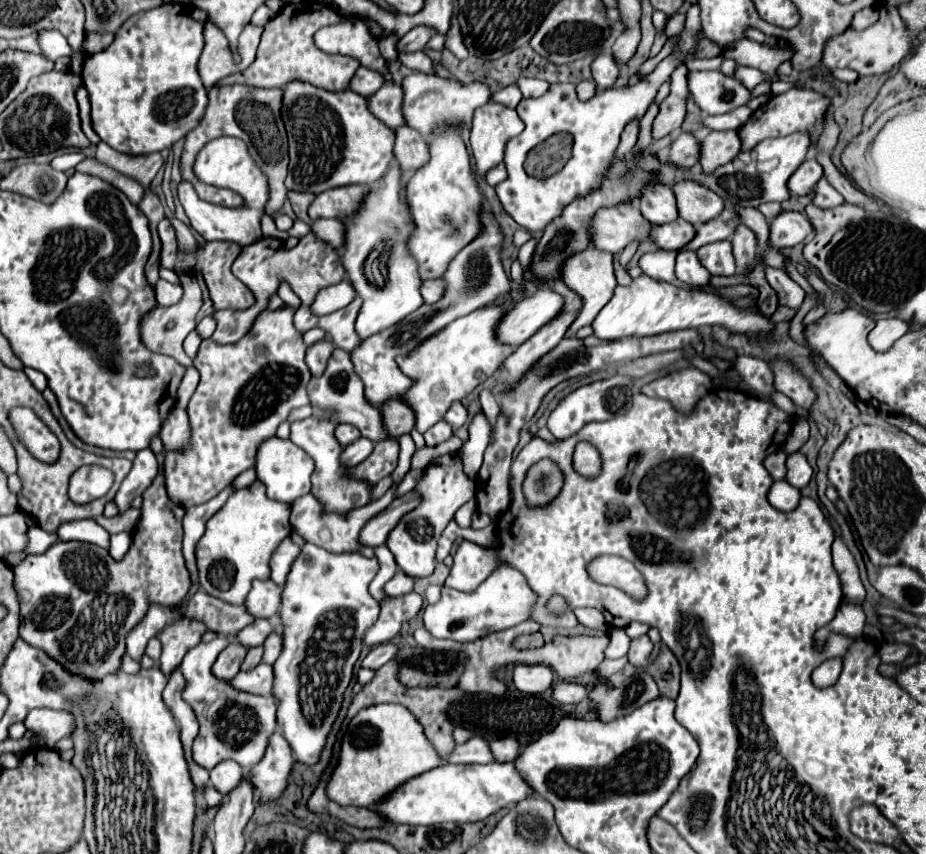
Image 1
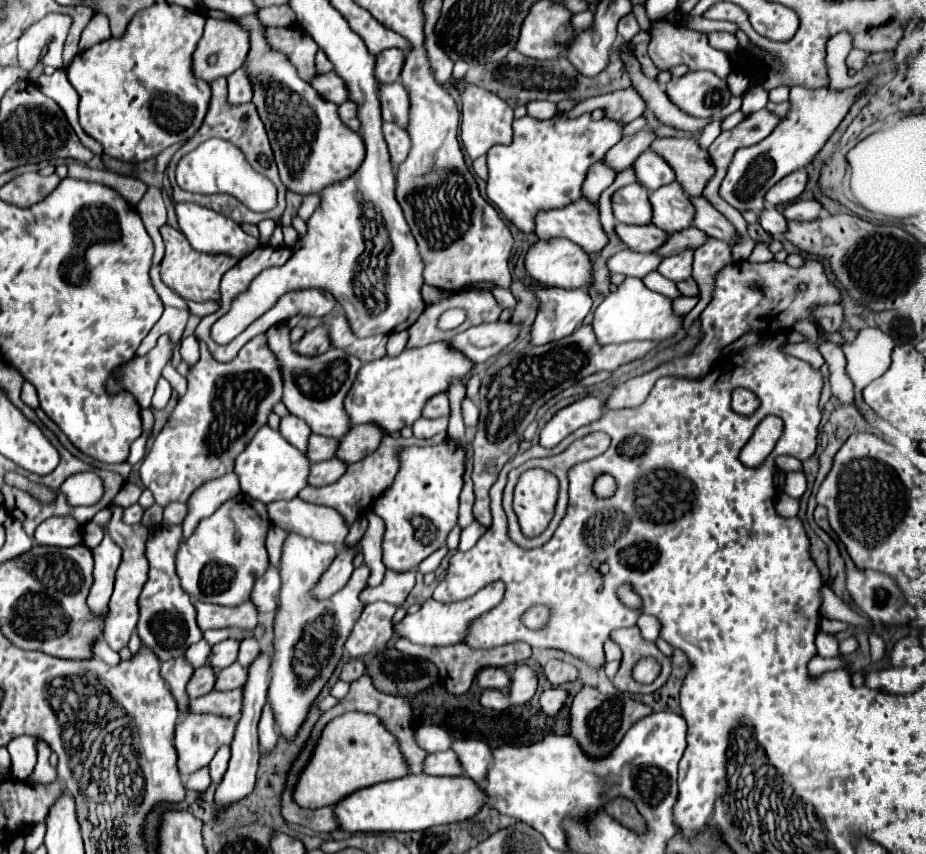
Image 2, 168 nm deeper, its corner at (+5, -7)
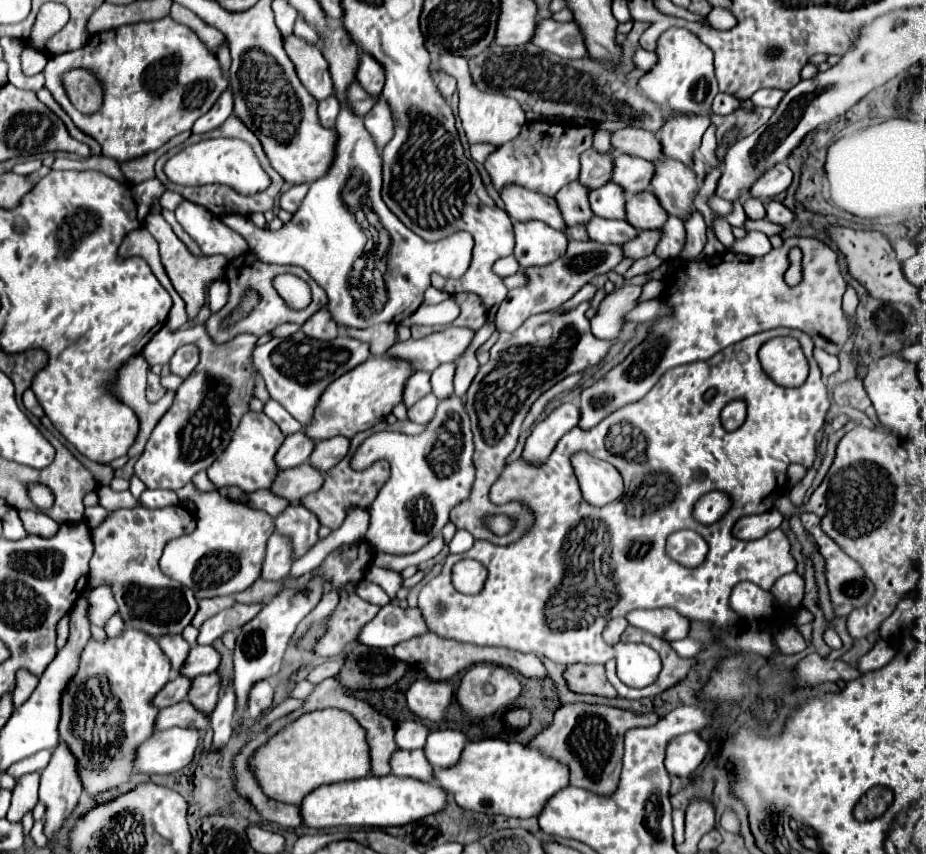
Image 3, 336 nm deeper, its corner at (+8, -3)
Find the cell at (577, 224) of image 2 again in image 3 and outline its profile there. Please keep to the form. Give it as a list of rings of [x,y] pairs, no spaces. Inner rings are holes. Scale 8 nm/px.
[[[508,184],[508,188],[500,190],[500,198],[504,202],[504,210],[512,220],[540,220],[556,230],[566,230],[564,220],[556,208],[554,198],[542,196],[538,192],[528,192],[516,184]]]

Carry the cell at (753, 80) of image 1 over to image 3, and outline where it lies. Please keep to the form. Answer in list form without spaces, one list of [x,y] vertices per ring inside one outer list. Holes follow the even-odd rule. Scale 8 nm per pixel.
[[[758,90],[754,96],[752,96],[752,102],[756,106],[768,106],[768,108],[776,108],[780,104],[784,96],[784,90]]]

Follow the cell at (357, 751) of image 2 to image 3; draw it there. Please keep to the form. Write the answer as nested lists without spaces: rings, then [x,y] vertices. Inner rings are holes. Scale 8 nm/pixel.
[[[314,710],[284,726],[250,758],[250,772],[262,792],[272,800],[300,804],[306,794],[322,784],[356,780],[370,774],[366,734],[360,724],[342,710]]]

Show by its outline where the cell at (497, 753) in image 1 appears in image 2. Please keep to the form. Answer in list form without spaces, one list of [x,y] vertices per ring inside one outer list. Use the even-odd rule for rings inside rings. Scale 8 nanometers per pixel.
[[[453,740],[451,748],[457,752],[465,774],[481,784],[487,776],[487,768],[491,766],[493,748],[481,740]]]

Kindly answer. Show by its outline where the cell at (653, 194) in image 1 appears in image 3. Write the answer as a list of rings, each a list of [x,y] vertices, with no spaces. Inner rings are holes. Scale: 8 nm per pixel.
[[[608,182],[602,188],[596,188],[588,194],[588,202],[592,206],[594,216],[600,218],[624,218],[624,190],[616,184]]]

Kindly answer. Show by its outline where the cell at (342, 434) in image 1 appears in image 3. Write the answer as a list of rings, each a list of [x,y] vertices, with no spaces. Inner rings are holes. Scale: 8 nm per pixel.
[[[302,432],[286,436],[284,444],[276,452],[276,466],[278,466],[278,470],[296,468],[296,466],[308,462],[312,448],[314,448],[314,442],[308,436],[304,436]]]

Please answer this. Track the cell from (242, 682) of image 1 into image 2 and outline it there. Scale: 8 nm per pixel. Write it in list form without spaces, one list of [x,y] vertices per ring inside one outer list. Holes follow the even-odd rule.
[[[235,688],[235,690],[227,690],[227,692],[209,692],[201,698],[191,700],[189,704],[191,712],[213,712],[213,714],[221,714],[221,716],[231,716],[231,718],[239,718],[239,712],[243,710],[243,688]]]

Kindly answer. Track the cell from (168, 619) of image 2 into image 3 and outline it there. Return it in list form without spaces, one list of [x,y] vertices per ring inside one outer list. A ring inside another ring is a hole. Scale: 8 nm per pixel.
[[[182,504],[154,510],[146,506],[120,508],[110,512],[100,526],[92,528],[94,556],[90,560],[90,586],[96,588],[110,584],[118,604],[118,614],[126,626],[158,638],[162,634],[182,634],[182,630],[192,622],[192,616],[198,610],[198,600],[190,588],[164,576],[158,560],[168,540],[194,528],[196,518]]]

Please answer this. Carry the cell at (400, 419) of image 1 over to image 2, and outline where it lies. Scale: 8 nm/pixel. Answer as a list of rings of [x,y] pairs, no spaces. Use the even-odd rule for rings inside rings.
[[[377,424],[353,426],[351,432],[341,438],[341,444],[339,444],[339,450],[335,456],[347,464],[353,464],[353,462],[365,458],[367,454],[371,454],[379,446],[379,438],[383,438],[385,434],[387,432],[383,428],[379,428]]]

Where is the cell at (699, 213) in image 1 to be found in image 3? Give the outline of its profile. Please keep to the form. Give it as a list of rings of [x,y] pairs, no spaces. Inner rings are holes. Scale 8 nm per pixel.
[[[648,190],[634,194],[626,200],[626,220],[638,230],[658,230],[664,226],[666,218],[668,212],[660,208],[656,196],[652,196],[652,192]]]

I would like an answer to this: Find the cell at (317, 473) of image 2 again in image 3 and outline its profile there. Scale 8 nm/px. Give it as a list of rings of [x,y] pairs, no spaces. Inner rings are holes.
[[[308,462],[290,470],[282,470],[276,474],[276,480],[272,482],[272,492],[280,498],[286,498],[290,504],[300,502],[310,492],[316,492],[322,486],[322,474],[312,468]]]

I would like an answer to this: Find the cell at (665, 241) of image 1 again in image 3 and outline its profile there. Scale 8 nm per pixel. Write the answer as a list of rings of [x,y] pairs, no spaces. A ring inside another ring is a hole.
[[[592,218],[586,224],[588,238],[600,244],[624,244],[632,240],[638,230],[630,226],[626,220],[606,220],[606,218]]]

